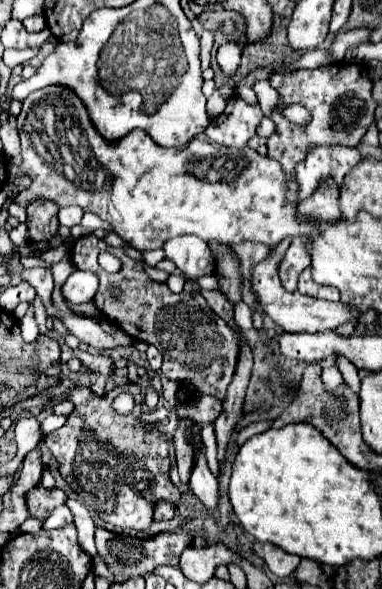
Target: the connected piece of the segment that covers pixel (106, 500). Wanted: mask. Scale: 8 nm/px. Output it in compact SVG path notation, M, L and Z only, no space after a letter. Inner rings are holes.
M75 385L69 389L67 399L75 409L63 427L45 437L45 443L53 453L63 479L101 521L123 529L145 529L153 521L151 509L155 501L169 499L171 503L179 503L181 493L169 477L169 439L157 429L145 431L141 421L145 395L137 385L115 387L101 397L89 387ZM131 389L133 395L137 395L135 409L129 417L121 417L111 409L111 403L117 393ZM69 461L73 461L73 473L65 473Z

